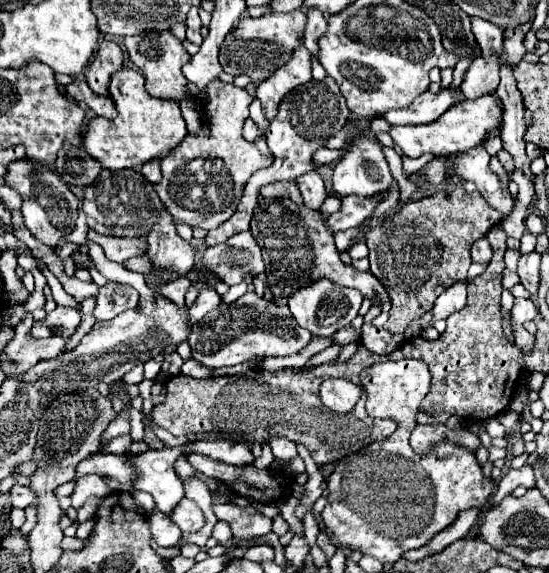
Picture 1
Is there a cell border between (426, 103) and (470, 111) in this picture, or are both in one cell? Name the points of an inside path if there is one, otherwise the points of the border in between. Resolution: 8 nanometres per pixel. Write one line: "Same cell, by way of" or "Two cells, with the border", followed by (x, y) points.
Two cells, with the border (391, 127), (401, 127), (402, 125), (412, 126), (430, 124), (431, 122), (438, 120), (450, 107), (453, 107), (455, 104), (458, 104), (463, 100)

